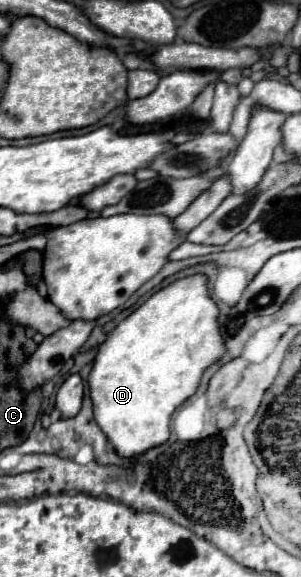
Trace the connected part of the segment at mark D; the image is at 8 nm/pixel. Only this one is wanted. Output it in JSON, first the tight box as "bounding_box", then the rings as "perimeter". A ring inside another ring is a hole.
{"bounding_box":[88,273,226,457],"perimeter":[[[196,273],[176,279],[156,291],[106,335],[106,341],[98,347],[98,355],[88,375],[88,385],[94,403],[94,419],[118,455],[134,457],[168,441],[174,409],[196,393],[202,373],[226,353],[218,313],[218,305],[208,295],[208,277],[204,273]]]}

